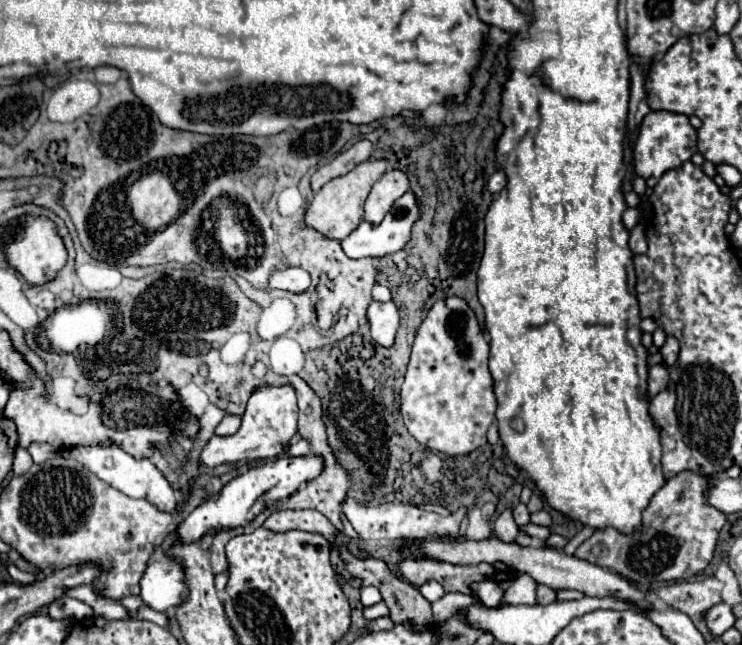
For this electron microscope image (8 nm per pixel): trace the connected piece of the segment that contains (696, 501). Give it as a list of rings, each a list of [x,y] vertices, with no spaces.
[[[688,471],[678,473],[650,499],[642,513],[642,527],[638,531],[620,533],[612,527],[600,529],[576,549],[574,557],[640,583],[670,583],[694,577],[712,561],[720,529],[726,523],[726,515],[706,503],[706,485],[708,479],[702,475]]]

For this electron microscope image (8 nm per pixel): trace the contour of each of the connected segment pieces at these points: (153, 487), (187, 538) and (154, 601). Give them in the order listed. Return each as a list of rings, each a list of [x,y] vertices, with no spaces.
[[[118,445],[112,447],[72,447],[64,451],[64,457],[80,461],[84,467],[88,467],[92,473],[96,473],[102,481],[108,485],[120,489],[128,497],[142,497],[148,499],[152,505],[156,505],[162,511],[172,511],[176,507],[176,495],[168,479],[162,475],[162,471],[150,461],[150,459],[136,459],[128,453],[124,453]]]
[[[316,455],[308,457],[278,457],[274,461],[268,461],[262,467],[254,467],[248,473],[232,479],[226,483],[216,499],[206,499],[200,503],[194,511],[190,511],[182,523],[176,529],[176,541],[178,543],[194,543],[200,541],[204,535],[214,535],[218,531],[230,531],[236,527],[246,527],[252,523],[252,519],[266,509],[268,501],[286,499],[292,495],[302,483],[314,479],[322,471],[322,459]]]
[[[162,547],[154,551],[154,559],[156,561],[148,565],[140,581],[140,597],[148,607],[156,611],[168,611],[170,607],[176,607],[184,601],[184,573]]]

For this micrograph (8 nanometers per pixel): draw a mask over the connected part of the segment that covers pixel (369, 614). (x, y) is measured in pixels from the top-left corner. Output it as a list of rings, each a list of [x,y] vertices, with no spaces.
[[[384,603],[380,605],[372,605],[372,607],[366,607],[364,609],[364,619],[366,621],[372,621],[372,619],[378,619],[378,617],[388,617],[388,607]]]

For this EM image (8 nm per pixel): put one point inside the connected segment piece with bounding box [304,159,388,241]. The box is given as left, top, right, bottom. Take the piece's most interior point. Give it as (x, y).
(336, 209)

